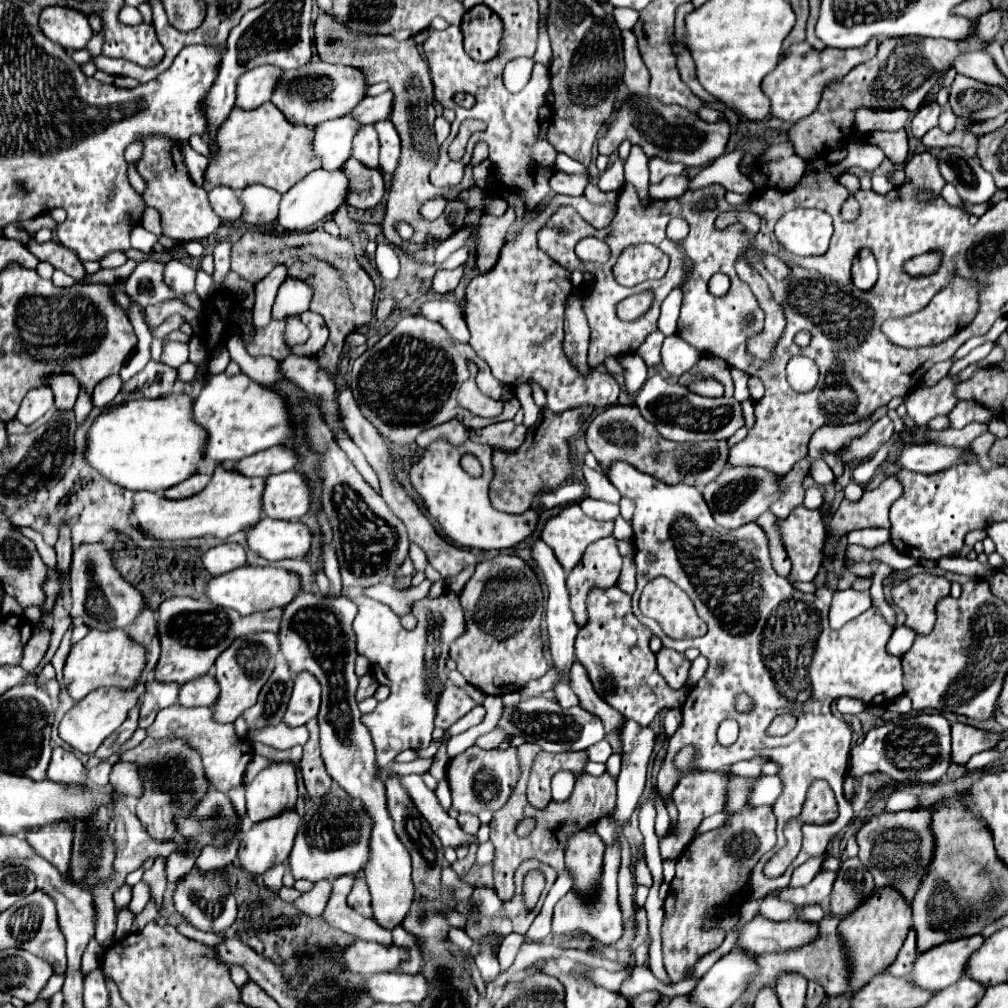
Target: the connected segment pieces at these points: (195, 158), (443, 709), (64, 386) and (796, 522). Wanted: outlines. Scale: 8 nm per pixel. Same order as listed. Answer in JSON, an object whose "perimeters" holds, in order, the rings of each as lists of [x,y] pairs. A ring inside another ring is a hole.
{"perimeters":[[[[184,139],[180,141],[180,149],[182,149],[182,155],[184,155],[184,161],[186,161],[186,167],[188,167],[188,173],[192,175],[190,179],[194,179],[196,185],[202,185],[202,175],[204,175],[204,169],[208,165],[208,157],[196,153],[190,143]]],[[[446,683],[446,689],[442,691],[438,701],[436,727],[442,727],[446,731],[450,725],[454,725],[460,717],[464,717],[474,707],[476,703],[466,695],[466,691],[454,687],[454,683]]],[[[50,375],[48,387],[54,391],[56,397],[56,407],[58,409],[72,409],[78,397],[78,379],[72,375]]],[[[798,505],[786,519],[776,519],[784,549],[792,561],[794,581],[812,581],[822,563],[826,529],[818,509]]]]}

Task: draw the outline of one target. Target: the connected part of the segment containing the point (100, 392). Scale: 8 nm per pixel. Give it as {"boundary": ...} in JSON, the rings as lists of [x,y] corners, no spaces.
{"boundary":[[[108,375],[106,379],[102,379],[102,383],[98,383],[98,387],[94,389],[92,393],[92,399],[94,399],[94,405],[104,409],[122,389],[122,379],[120,375]]]}

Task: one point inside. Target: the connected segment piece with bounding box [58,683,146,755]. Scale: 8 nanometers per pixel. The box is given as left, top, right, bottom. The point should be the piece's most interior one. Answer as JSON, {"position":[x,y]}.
{"position":[84,727]}

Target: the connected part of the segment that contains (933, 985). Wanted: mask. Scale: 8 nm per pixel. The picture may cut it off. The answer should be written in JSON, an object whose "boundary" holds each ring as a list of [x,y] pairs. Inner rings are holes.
{"boundary":[[[972,935],[940,943],[930,951],[918,953],[910,973],[910,983],[926,991],[940,991],[950,987],[962,977],[962,963],[966,963],[966,959],[978,947],[982,947],[982,943],[982,935]]]}

